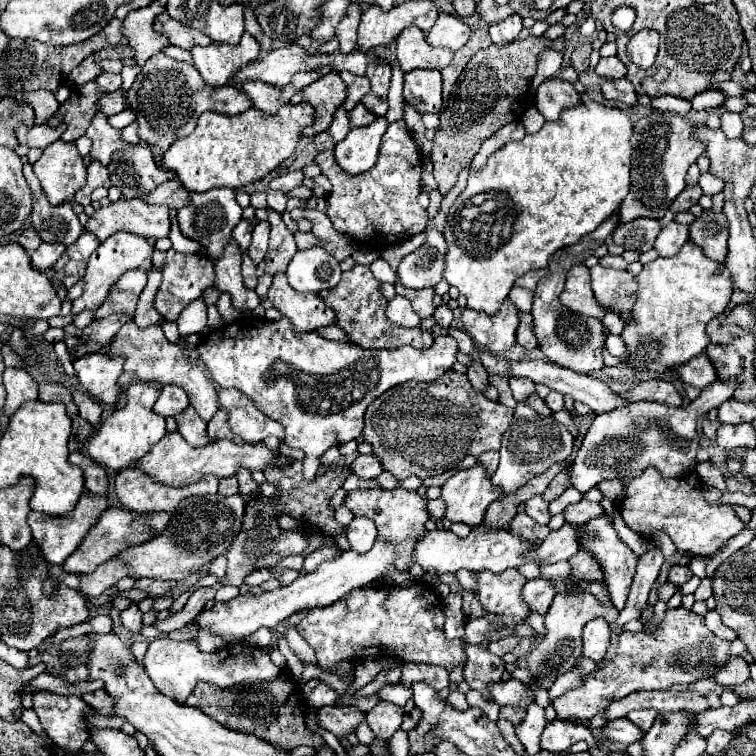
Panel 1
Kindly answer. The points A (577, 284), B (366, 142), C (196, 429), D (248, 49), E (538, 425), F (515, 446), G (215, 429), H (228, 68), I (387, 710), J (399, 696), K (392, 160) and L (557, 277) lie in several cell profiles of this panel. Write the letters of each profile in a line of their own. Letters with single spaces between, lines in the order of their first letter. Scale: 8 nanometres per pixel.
A
B
C
D H
E F
G
I
J
K
L

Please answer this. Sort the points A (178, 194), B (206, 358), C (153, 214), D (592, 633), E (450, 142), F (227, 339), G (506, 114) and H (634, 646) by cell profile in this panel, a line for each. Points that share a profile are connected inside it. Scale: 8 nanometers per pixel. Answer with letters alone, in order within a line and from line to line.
A
B F
C
D
E G
H

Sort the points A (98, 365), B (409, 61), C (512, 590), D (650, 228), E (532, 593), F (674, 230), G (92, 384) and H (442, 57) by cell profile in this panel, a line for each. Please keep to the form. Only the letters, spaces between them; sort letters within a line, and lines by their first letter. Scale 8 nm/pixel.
A G
B H
C
D
E
F

